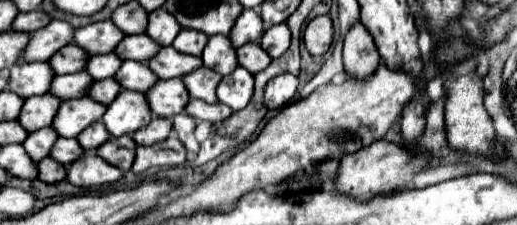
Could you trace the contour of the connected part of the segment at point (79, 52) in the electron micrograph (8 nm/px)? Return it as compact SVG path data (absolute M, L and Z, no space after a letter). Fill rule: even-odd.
M69 43L67 47L59 49L51 59L49 65L53 69L55 75L65 75L65 73L77 73L83 69L87 61L87 53L83 53L83 49L79 49L77 45Z

